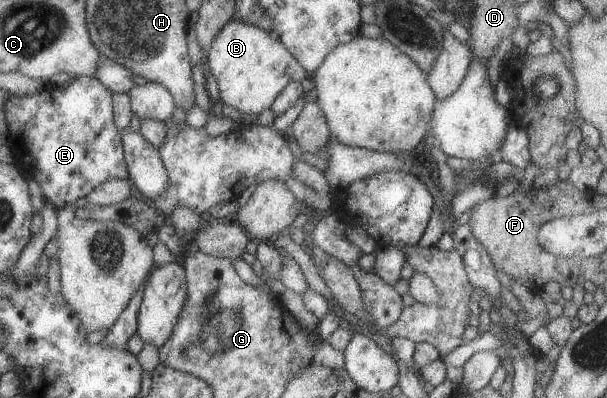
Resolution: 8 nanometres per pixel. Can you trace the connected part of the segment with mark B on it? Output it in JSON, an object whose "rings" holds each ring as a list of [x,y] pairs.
{"rings":[[[233,18],[215,37],[204,61],[207,72],[211,72],[218,82],[219,103],[229,104],[240,113],[253,114],[253,116],[258,116],[267,108],[271,109],[274,100],[291,81],[301,82],[303,78],[310,75],[280,40],[273,38],[268,32],[257,28],[255,25],[246,25],[244,22],[236,21]]]}

